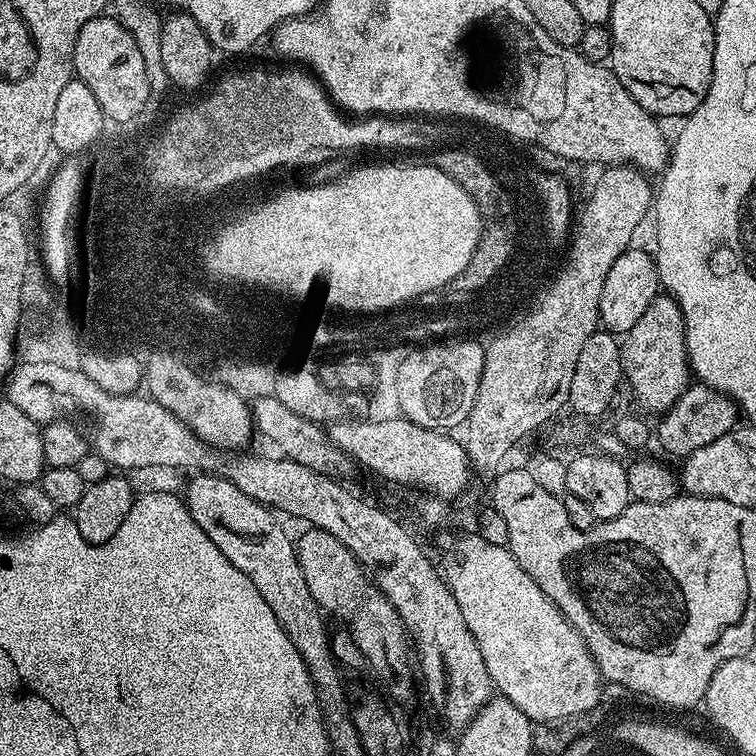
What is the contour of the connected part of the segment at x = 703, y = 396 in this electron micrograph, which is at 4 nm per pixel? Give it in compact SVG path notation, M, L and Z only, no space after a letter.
M699 382L689 383L688 389L659 417L660 425L655 425L654 436L672 456L683 458L698 450L698 446L710 446L714 438L722 438L731 428L737 427L738 409L729 396Z

